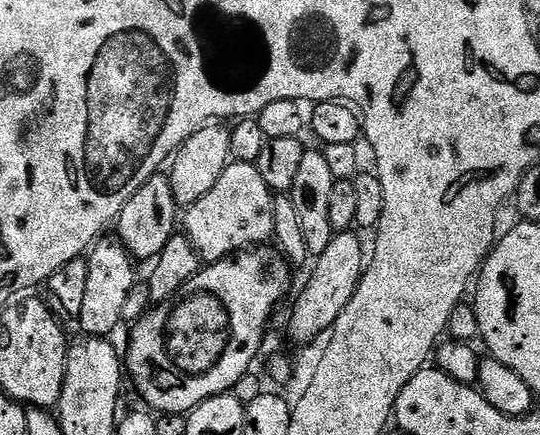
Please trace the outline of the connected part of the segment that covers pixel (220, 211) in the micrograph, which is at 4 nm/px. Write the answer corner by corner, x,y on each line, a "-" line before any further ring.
231,161
226,164
220,181
200,197
192,206
185,208
180,223
184,233
206,261
217,261
248,247
266,245
274,238
274,196
269,185
260,177
253,163

